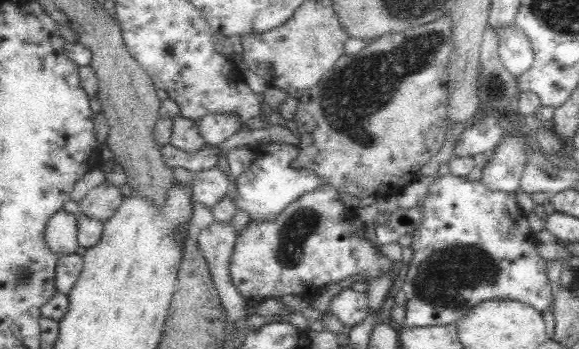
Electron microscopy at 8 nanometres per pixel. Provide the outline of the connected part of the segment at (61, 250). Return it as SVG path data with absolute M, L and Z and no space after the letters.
M62 209L54 213L45 226L44 240L58 256L75 253L78 246L77 215Z

